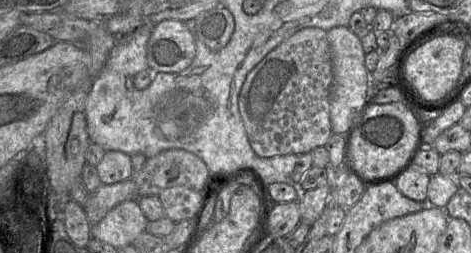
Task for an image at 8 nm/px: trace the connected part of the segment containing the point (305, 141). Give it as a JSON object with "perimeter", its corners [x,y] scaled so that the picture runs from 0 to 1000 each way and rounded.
{"perimeter":[[[675,107],[635,119],[571,206],[524,296],[507,372],[512,455],[529,565],[561,625],[648,609],[688,577],[707,530],[701,482],[701,364],[707,324],[694,123]]]}

